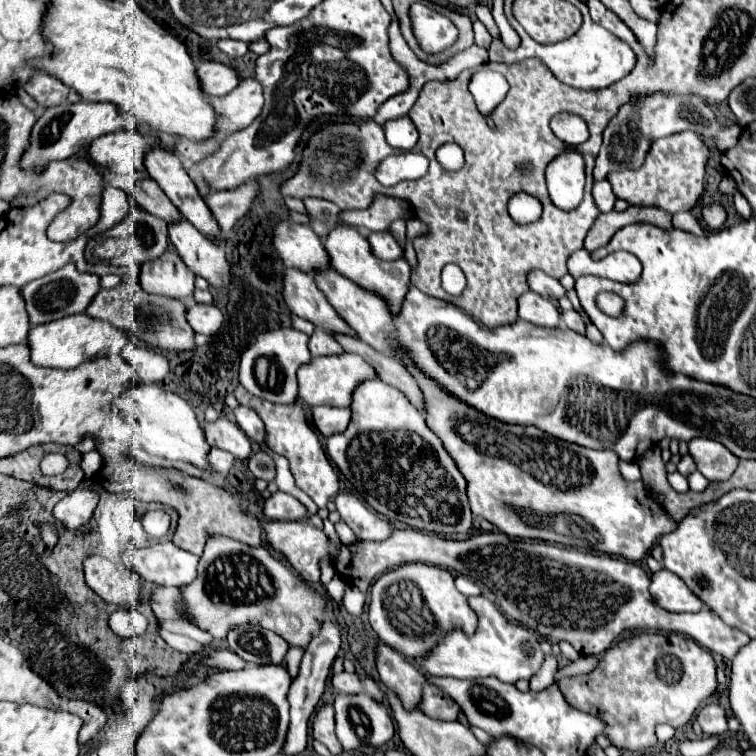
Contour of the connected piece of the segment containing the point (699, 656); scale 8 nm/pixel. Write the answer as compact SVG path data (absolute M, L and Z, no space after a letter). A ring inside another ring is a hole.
M634 634L602 654L600 664L582 676L562 678L558 682L560 692L564 694L566 702L582 712L596 714L608 724L608 740L620 750L640 750L654 746L654 726L666 722L674 728L684 726L692 714L696 714L698 706L702 706L716 690L716 664L714 658L706 648L696 644L688 636L680 634Z

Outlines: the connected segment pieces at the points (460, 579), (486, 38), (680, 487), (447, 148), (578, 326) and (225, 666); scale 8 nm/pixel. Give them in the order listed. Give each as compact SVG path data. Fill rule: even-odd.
M456 576L456 588L464 594L464 596L478 596L480 588L466 576Z
M476 20L473 23L473 31L474 31L474 44L488 49L491 44L492 37L490 36L486 27L479 21Z
M673 472L667 474L667 479L669 484L676 490L677 492L687 492L689 491L688 481L684 476L682 476L680 473Z
M442 144L438 150L436 150L436 158L438 162L448 168L448 170L460 170L462 164L464 164L464 154L462 154L462 148L458 144Z
M562 310L562 322L568 326L568 328L572 328L574 332L580 332L580 334L584 334L584 322L582 322L582 318L580 318L580 314L576 312L576 310Z
M216 650L204 662L212 664L216 668L222 668L222 670L242 670L246 666L246 662L240 660L240 656L236 656L230 650Z

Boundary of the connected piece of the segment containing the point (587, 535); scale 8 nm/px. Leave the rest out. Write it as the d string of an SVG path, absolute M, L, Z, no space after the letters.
M414 368L408 370L412 372L412 376L416 376L416 382L420 384L420 390L428 400L426 424L440 436L440 440L456 460L462 476L468 480L472 514L486 518L504 534L512 538L536 538L544 542L596 550L610 556L622 556L630 562L640 562L660 536L676 530L678 524L668 518L664 506L652 498L652 494L644 488L642 480L628 482L622 478L616 452L588 450L576 444L560 442L534 426L528 426L526 430L524 426L488 420L488 416L480 416L480 412L472 412L472 408L468 408L466 404L452 400L452 396L444 396L444 392L440 392L440 388L432 384L432 380L426 380Z

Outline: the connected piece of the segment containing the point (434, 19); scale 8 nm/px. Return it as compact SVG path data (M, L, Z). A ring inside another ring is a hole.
M412 4L410 16L412 16L416 38L420 40L420 46L428 54L440 52L440 50L454 44L454 40L458 36L458 30L440 12L430 10L430 8L422 6L422 4Z

